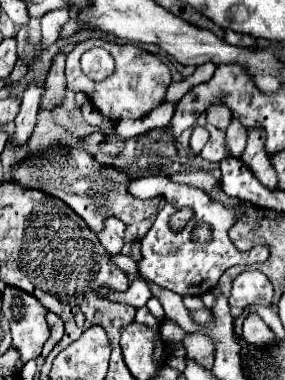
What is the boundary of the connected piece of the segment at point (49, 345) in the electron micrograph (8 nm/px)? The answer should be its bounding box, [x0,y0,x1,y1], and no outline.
[42,312,64,356]

